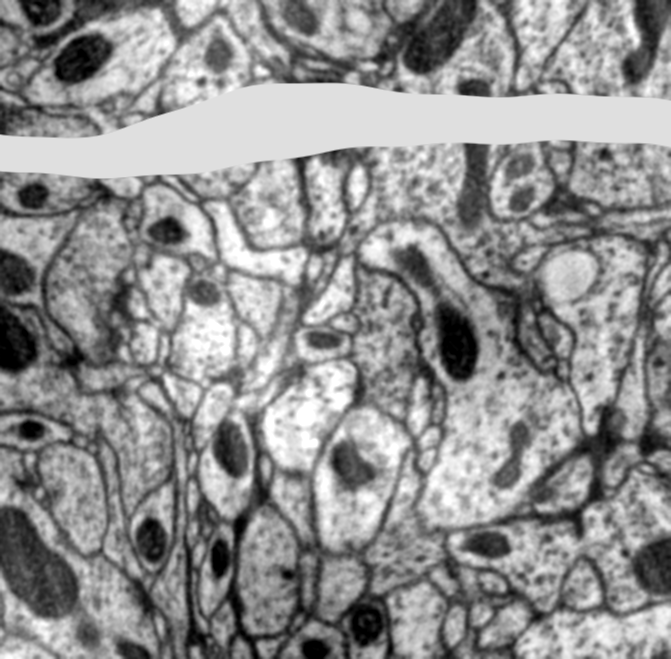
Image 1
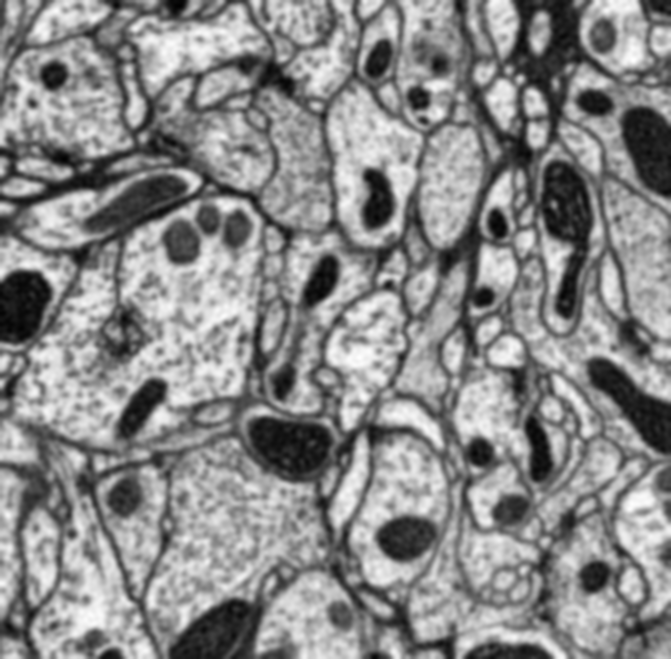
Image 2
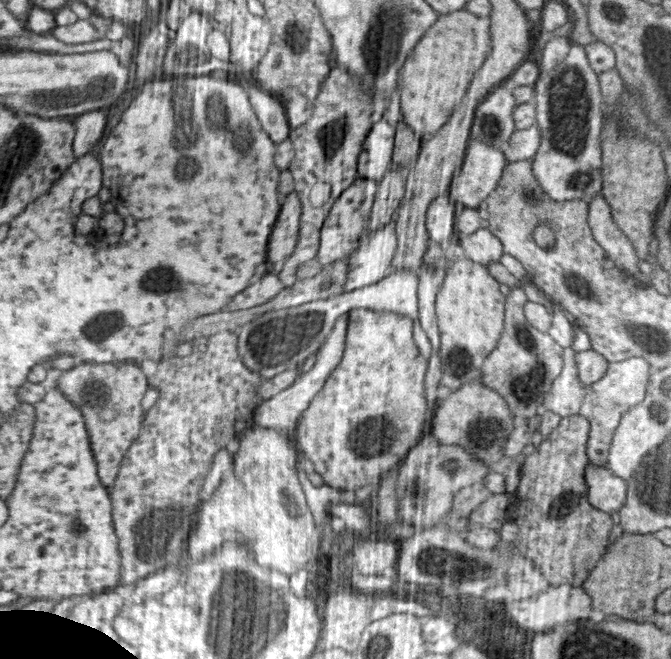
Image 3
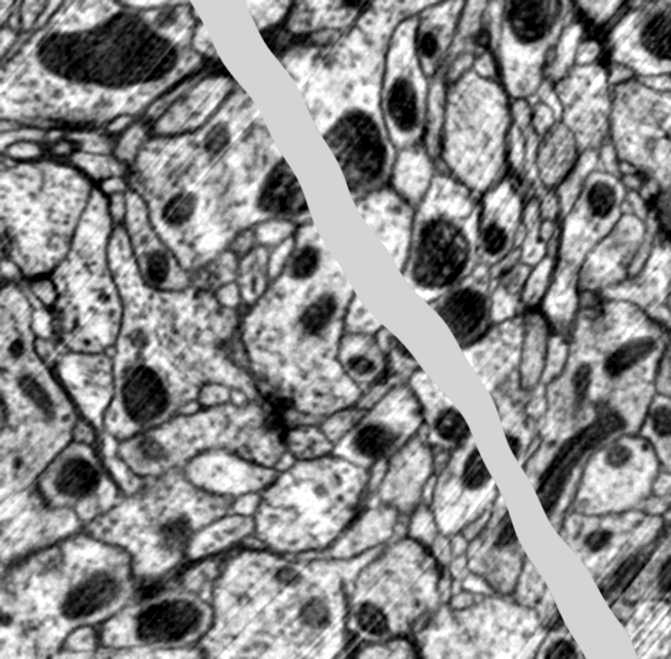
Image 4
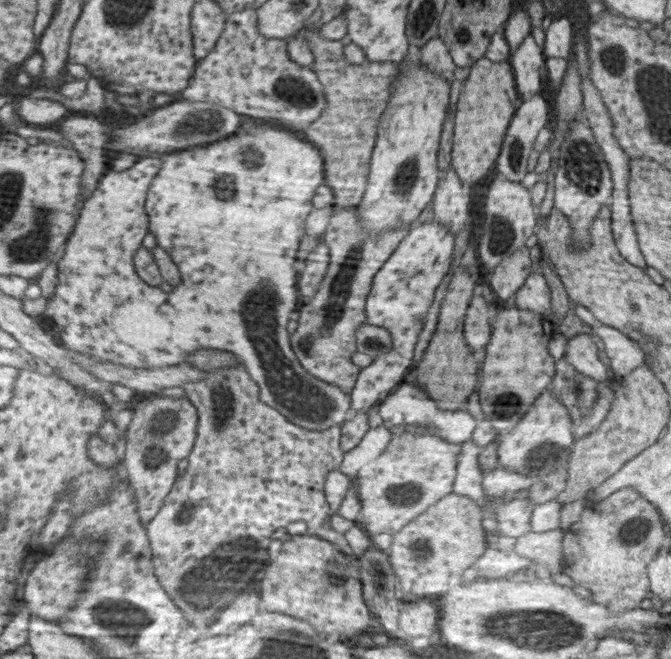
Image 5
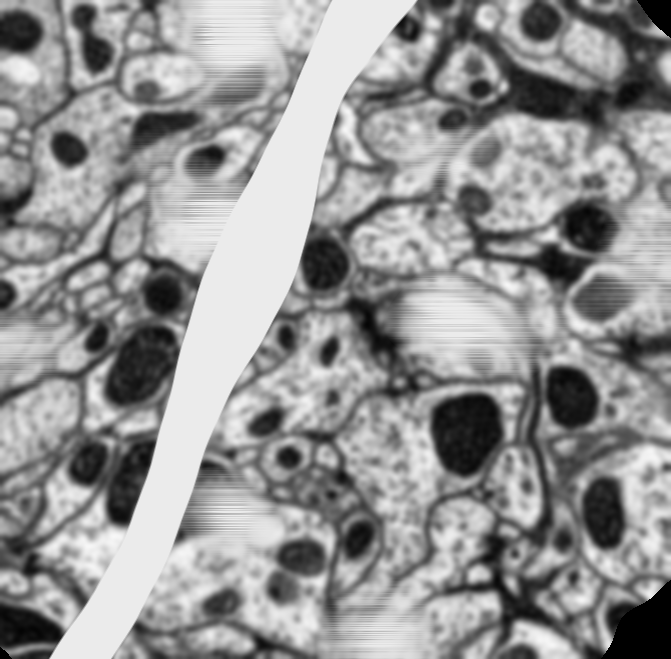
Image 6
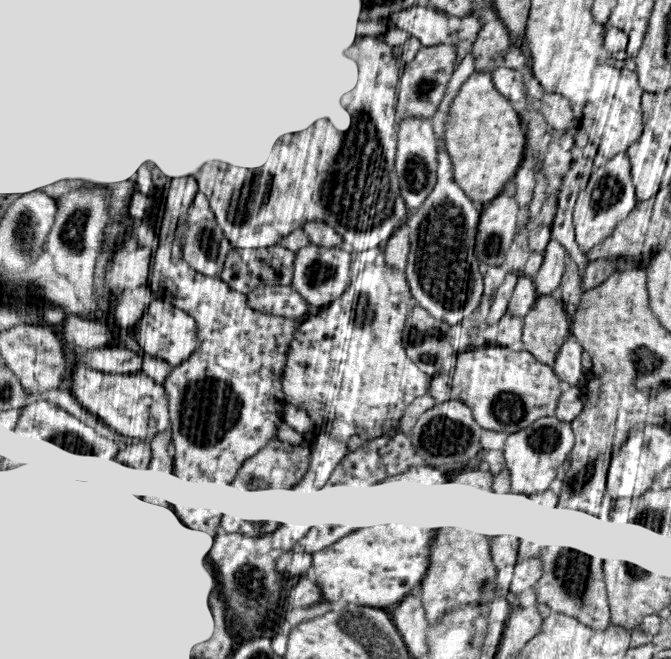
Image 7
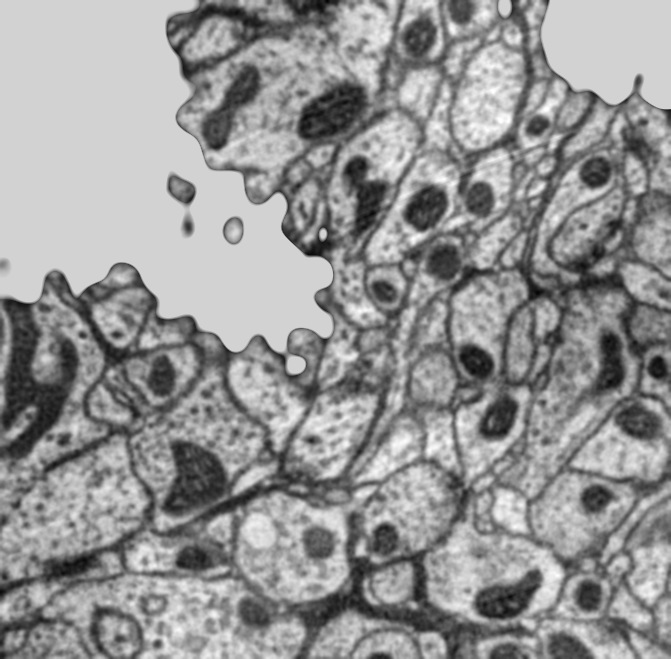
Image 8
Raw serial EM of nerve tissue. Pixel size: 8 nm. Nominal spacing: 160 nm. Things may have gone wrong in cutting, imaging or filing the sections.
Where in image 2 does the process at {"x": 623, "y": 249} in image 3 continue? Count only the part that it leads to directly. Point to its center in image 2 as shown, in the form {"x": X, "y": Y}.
{"x": 610, "y": 289}

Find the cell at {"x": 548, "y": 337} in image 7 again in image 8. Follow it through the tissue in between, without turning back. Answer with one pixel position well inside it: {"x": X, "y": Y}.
{"x": 520, "y": 342}

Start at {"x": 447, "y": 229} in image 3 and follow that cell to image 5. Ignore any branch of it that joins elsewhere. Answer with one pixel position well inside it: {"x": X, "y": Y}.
{"x": 479, "y": 330}

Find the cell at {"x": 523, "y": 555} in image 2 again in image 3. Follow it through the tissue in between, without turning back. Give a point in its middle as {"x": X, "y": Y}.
{"x": 431, "y": 478}

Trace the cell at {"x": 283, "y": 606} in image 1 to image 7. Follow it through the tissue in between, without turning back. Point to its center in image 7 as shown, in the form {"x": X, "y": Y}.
{"x": 486, "y": 138}

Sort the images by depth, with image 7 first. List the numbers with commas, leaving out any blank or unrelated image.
7, 6, 4, 8, 1, 5, 2, 3

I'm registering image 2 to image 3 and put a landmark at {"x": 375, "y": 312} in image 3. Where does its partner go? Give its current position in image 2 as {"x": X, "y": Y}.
{"x": 396, "y": 416}

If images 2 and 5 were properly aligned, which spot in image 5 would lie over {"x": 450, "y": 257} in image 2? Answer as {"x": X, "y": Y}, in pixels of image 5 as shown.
{"x": 477, "y": 198}

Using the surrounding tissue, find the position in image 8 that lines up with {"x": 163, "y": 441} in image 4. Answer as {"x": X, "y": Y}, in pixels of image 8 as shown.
{"x": 183, "y": 375}

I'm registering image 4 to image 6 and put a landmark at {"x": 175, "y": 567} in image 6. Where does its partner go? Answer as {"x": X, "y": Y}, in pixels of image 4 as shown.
{"x": 318, "y": 89}

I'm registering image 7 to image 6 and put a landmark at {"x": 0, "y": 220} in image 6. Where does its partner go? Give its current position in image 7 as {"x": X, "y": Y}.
{"x": 660, "y": 262}

